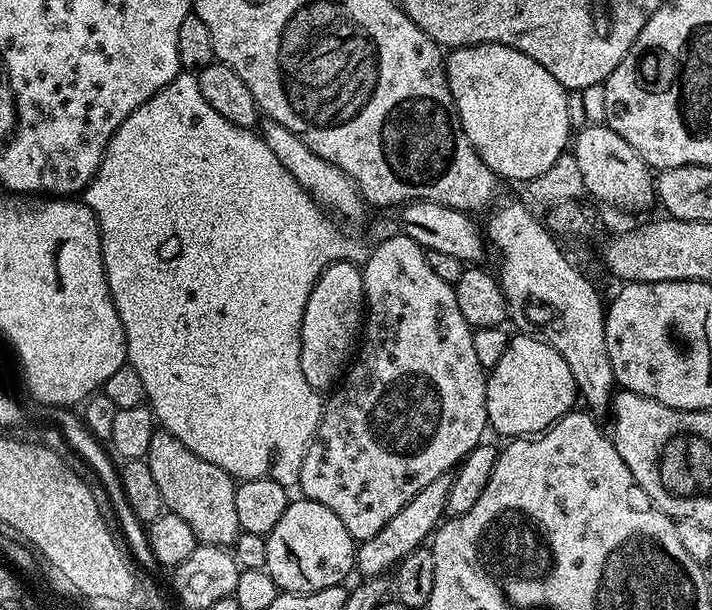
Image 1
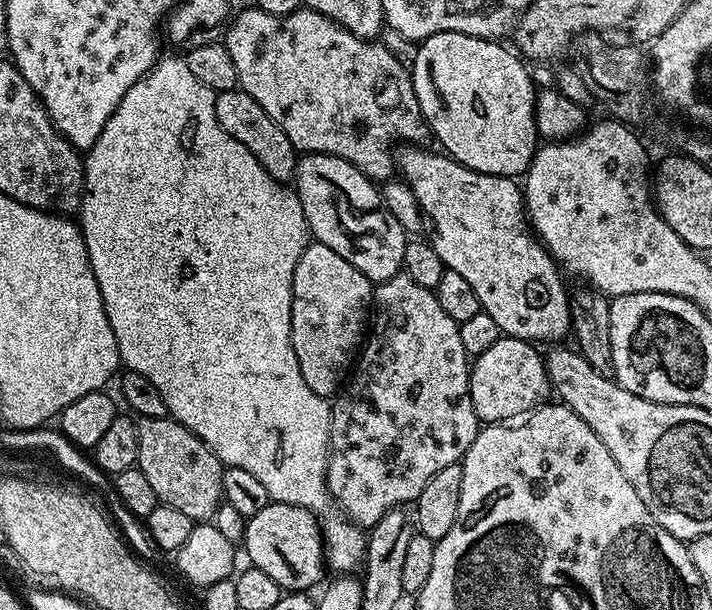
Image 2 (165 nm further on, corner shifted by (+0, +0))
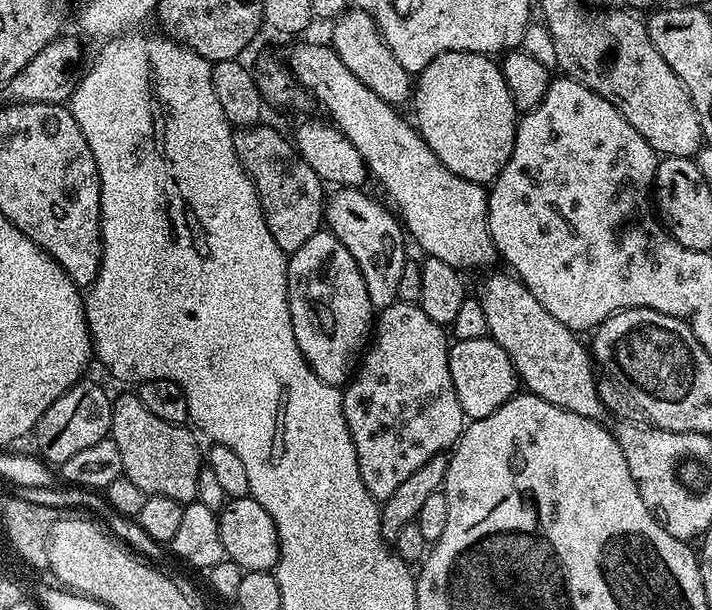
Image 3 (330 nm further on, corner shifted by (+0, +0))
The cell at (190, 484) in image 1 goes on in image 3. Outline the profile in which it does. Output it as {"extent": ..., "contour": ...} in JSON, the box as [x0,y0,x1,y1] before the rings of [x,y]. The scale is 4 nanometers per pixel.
{"extent":[110,391,202,505],"contour":[[[135,391],[124,392],[112,401],[112,431],[110,438],[122,454],[124,475],[149,496],[174,498],[186,505],[195,501],[198,494],[198,474],[202,467],[202,448],[196,445],[189,429],[182,424],[162,422],[142,406]]]}

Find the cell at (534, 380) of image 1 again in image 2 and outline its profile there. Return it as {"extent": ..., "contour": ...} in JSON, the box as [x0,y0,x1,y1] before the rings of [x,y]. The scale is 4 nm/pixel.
{"extent":[468,335,550,424],"contour":[[[501,335],[490,350],[471,361],[468,381],[476,417],[484,424],[503,424],[523,418],[550,396],[544,356],[535,343]]]}

